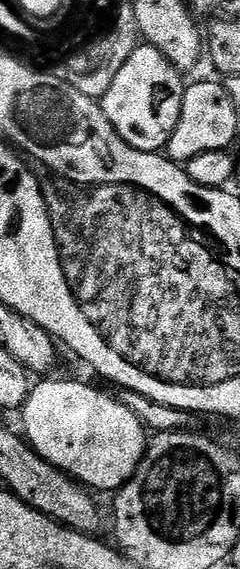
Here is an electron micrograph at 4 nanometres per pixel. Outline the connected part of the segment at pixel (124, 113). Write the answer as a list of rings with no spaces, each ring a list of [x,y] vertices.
[[[138,45],[134,53],[118,69],[114,85],[104,94],[102,106],[110,125],[134,149],[139,151],[163,152],[178,125],[182,113],[182,97],[186,86],[181,72],[158,49]]]

